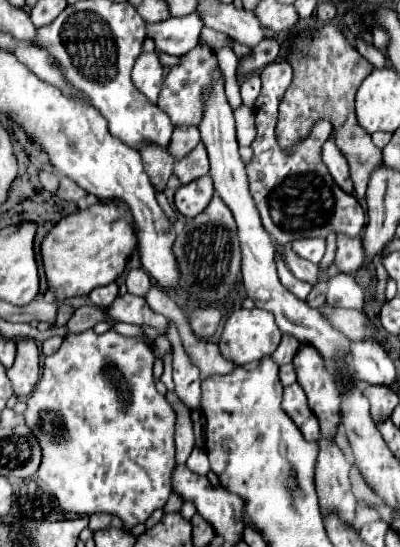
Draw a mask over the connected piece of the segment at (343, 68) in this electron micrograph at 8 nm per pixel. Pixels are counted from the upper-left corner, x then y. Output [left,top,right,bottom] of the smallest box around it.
[277,23,383,201]

